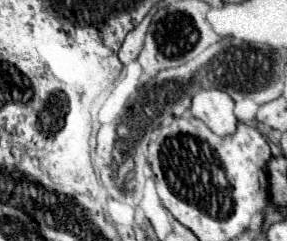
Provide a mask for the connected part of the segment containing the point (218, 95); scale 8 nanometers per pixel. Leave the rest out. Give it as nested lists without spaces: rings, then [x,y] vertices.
[[[201,89],[193,95],[191,113],[201,119],[217,135],[233,135],[237,119],[233,115],[233,99],[219,89]]]

